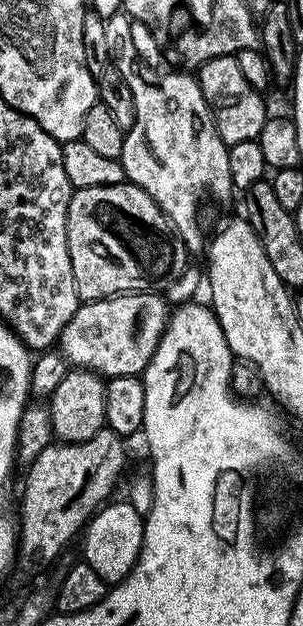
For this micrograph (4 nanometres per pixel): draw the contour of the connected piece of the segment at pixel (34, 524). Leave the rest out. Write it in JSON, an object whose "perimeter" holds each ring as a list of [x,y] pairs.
{"perimeter":[[[104,428],[90,440],[52,444],[44,448],[36,460],[29,462],[27,470],[30,471],[26,474],[26,487],[22,490],[22,519],[19,517],[16,522],[16,558],[20,566],[22,562],[23,568],[30,570],[33,566],[46,566],[56,561],[62,549],[83,533],[86,523],[111,497],[109,494],[126,466],[126,446],[122,442],[125,441],[113,430]]]}

